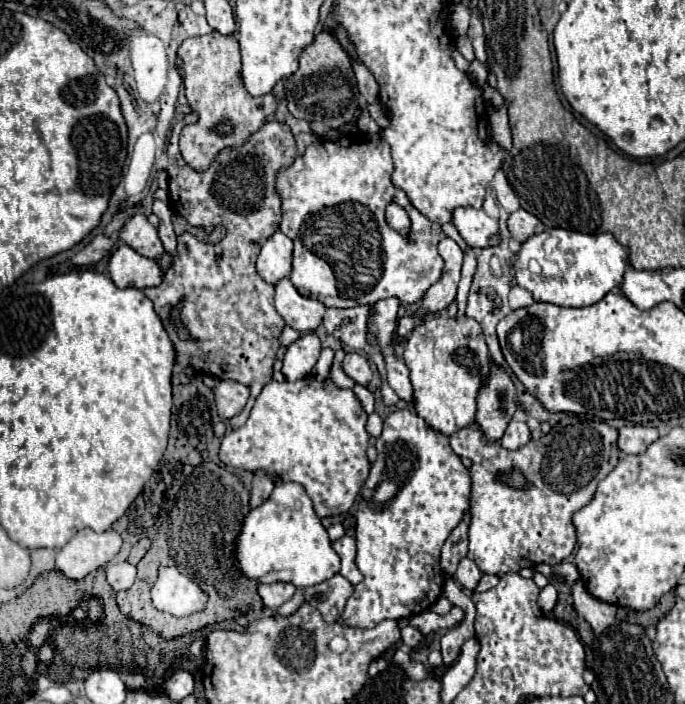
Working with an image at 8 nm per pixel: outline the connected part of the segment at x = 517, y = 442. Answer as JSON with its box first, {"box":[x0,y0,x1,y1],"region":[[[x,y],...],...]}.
{"box":[501,421,531,451],"region":[[[511,421],[509,427],[507,427],[507,431],[505,431],[505,435],[503,435],[503,439],[501,439],[501,445],[505,449],[515,451],[515,449],[527,445],[529,441],[531,441],[531,431],[529,431],[527,423],[523,423],[523,421]]]}

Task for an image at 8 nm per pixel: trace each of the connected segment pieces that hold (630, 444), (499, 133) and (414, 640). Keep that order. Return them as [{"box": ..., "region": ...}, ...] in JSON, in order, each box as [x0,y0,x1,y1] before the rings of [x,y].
[{"box":[619,425,659,453],"region":[[[627,425],[619,429],[619,451],[621,453],[643,453],[653,441],[657,441],[659,433],[655,427],[643,425]]]},{"box":[489,101,511,151],"region":[[[505,101],[503,107],[493,111],[489,117],[491,141],[499,143],[505,151],[511,149],[511,129],[509,129],[509,119],[507,119],[507,107],[509,107],[509,101]]]},{"box":[401,625,423,647],"region":[[[407,625],[407,627],[401,629],[401,637],[403,637],[403,643],[405,643],[407,647],[415,647],[415,645],[419,645],[419,641],[423,639],[423,633],[421,633],[417,627]]]}]

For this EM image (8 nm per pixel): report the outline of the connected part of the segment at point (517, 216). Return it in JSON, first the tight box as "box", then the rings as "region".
{"box":[507,209,545,243],"region":[[[519,209],[519,211],[511,213],[509,219],[507,219],[507,225],[509,225],[511,237],[519,243],[525,243],[533,233],[545,231],[545,225],[535,215],[527,213],[525,209]]]}

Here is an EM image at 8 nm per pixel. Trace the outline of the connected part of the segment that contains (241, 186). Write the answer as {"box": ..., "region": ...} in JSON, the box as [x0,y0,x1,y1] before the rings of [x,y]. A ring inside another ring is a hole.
{"box":[143,113,297,429],"region":[[[193,113],[177,121],[167,145],[169,205],[175,213],[183,215],[189,225],[223,225],[227,235],[219,243],[199,241],[191,233],[179,235],[177,253],[165,273],[165,281],[159,287],[143,289],[143,293],[153,301],[177,351],[173,385],[191,383],[193,377],[185,375],[185,369],[191,367],[197,375],[213,375],[221,381],[231,379],[251,389],[243,413],[229,421],[231,427],[237,429],[247,421],[261,389],[273,379],[279,333],[285,327],[283,317],[273,307],[275,287],[259,277],[255,259],[265,239],[277,231],[281,221],[275,173],[295,161],[297,147],[285,123],[267,121],[249,143],[221,151],[207,171],[197,173],[183,161],[177,147],[181,129],[193,121]],[[217,255],[221,255],[219,261]]]}

